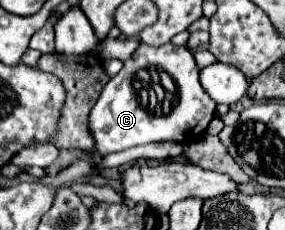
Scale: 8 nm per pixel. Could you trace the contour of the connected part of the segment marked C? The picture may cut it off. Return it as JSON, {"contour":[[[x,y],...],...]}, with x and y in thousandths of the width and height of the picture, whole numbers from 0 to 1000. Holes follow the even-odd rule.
{"contour":[[[582,187],[561,204],[512,204],[505,239],[463,239],[435,265],[421,317],[372,361],[309,500],[309,561],[323,570],[337,657],[365,683],[505,622],[646,622],[709,587],[751,509],[758,448],[709,387],[695,326],[702,300],[660,204]],[[568,309],[604,335],[618,370],[611,404],[568,378]]]}

